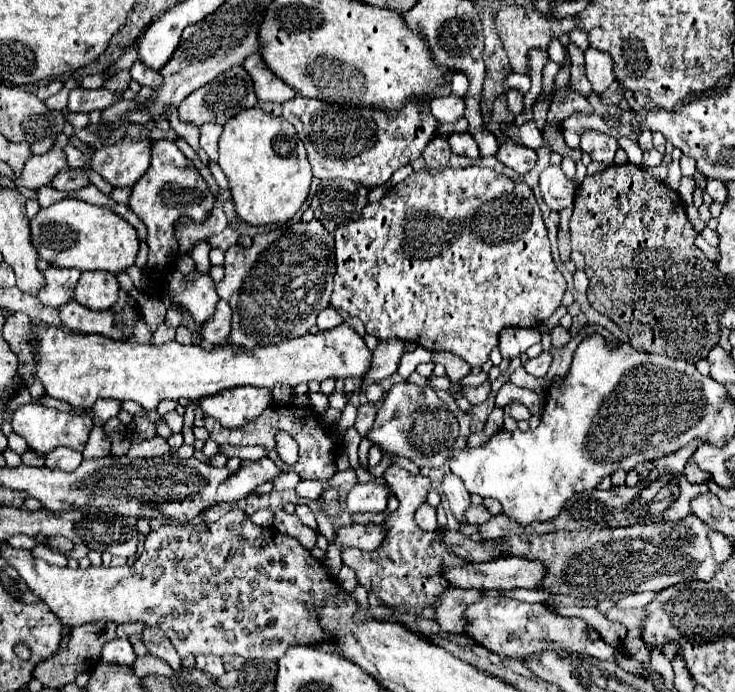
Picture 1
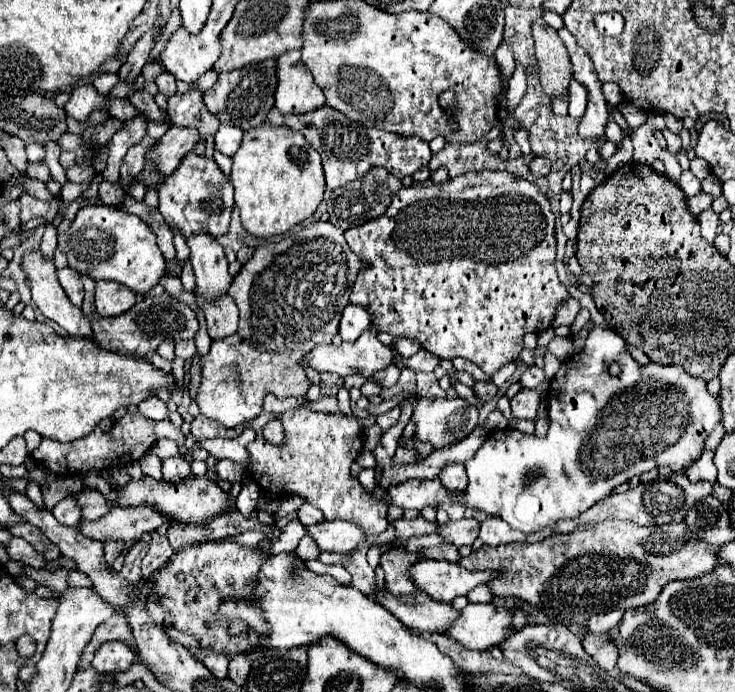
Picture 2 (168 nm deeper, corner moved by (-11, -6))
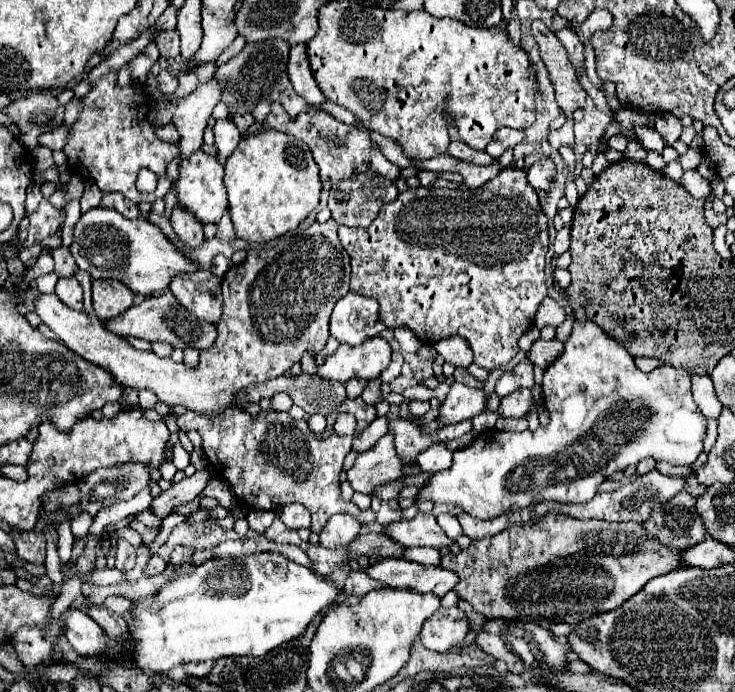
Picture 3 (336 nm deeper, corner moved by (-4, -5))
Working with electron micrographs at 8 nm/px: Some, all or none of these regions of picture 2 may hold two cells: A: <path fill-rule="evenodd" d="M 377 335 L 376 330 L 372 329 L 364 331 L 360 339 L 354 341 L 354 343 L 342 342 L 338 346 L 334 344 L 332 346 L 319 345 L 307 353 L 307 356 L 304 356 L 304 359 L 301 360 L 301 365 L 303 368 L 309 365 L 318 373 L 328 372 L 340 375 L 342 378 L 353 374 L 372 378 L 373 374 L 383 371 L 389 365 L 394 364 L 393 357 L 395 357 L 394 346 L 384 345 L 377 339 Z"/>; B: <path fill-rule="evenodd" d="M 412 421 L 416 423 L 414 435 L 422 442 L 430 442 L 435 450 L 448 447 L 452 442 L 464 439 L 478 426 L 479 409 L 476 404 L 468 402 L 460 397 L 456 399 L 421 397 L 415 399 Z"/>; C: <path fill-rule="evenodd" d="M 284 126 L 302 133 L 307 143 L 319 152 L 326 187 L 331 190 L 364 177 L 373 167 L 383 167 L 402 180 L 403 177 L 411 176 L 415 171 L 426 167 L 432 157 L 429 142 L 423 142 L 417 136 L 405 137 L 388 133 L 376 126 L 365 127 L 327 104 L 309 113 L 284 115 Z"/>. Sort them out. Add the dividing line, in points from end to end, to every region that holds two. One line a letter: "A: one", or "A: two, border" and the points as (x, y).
A: one
B: one
C: one

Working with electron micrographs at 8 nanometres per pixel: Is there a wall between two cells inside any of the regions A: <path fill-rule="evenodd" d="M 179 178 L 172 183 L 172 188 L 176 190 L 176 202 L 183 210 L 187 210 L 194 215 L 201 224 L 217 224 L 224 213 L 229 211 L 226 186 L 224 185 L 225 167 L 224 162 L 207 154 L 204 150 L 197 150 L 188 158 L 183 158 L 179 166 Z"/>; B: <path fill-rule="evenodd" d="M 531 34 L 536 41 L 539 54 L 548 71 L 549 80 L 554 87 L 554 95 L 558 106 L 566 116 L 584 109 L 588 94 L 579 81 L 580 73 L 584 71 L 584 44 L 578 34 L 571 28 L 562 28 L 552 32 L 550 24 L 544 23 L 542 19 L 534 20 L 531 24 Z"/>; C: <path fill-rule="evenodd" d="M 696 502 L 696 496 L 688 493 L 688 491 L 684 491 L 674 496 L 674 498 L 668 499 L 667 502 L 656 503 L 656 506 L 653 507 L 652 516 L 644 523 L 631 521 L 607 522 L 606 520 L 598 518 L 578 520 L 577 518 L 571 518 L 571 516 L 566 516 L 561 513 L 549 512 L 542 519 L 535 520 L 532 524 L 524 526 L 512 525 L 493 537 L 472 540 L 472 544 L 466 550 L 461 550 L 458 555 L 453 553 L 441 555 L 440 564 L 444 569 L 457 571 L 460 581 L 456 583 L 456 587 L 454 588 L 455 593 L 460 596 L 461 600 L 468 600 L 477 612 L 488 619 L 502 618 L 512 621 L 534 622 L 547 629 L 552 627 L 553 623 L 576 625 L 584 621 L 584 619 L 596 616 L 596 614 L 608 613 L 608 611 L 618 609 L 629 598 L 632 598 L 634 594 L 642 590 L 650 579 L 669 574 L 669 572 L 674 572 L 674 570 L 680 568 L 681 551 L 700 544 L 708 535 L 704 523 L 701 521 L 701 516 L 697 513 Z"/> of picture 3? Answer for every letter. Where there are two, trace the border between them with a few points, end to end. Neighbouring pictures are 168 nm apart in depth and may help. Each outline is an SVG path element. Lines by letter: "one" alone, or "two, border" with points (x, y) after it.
A: one
B: two, border (555, 32), (555, 37), (564, 48), (567, 58), (578, 77)
C: two, border (642, 523), (641, 525), (646, 533), (680, 551)

